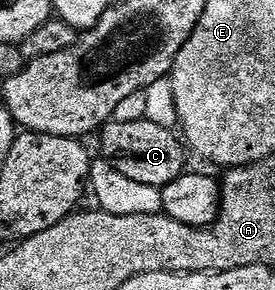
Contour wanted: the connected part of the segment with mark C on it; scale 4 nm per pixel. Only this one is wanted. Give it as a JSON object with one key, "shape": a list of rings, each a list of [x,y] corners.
{"shape":[[[111,119],[100,130],[100,138],[102,137],[100,157],[120,175],[133,179],[136,183],[148,183],[148,187],[161,189],[184,173],[182,167],[184,145],[177,136],[174,138],[174,135],[171,130],[145,119],[132,123],[120,123]]]}

